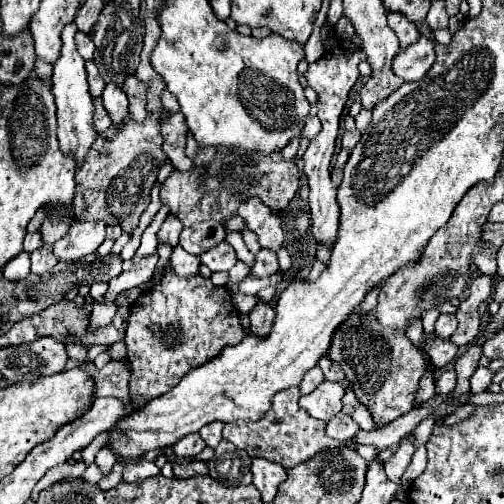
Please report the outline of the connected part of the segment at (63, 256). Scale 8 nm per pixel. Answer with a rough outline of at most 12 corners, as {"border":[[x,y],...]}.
{"border":[[81,221],[53,245],[61,261],[93,253],[105,239],[105,221]]}

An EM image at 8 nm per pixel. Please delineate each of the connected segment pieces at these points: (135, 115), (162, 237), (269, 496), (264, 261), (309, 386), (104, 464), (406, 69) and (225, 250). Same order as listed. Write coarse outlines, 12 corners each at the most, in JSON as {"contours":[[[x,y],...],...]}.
{"contours":[[[127,77],[123,91],[129,114],[137,122],[147,117],[147,87]],[[169,215],[159,231],[159,241],[177,245],[181,223]],[[253,459],[253,485],[263,503],[273,501],[287,477],[279,463]],[[269,249],[257,253],[251,267],[253,277],[269,277],[277,273],[277,253]],[[319,365],[309,369],[299,391],[311,393],[325,377]],[[105,445],[97,453],[95,463],[103,475],[111,471],[115,463],[115,451]],[[421,35],[395,57],[393,71],[419,81],[435,61],[433,43]],[[227,241],[201,253],[201,265],[229,271],[237,255]]]}

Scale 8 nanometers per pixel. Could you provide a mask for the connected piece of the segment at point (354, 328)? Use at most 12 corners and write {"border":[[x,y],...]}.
{"border":[[357,311],[327,351],[377,425],[413,409],[425,357]]}

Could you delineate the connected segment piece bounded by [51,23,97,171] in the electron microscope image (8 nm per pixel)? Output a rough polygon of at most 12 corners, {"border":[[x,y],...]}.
{"border":[[75,23],[53,65],[57,137],[77,171],[95,143],[93,103]]}

